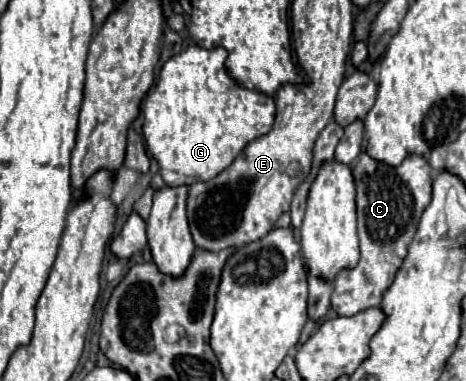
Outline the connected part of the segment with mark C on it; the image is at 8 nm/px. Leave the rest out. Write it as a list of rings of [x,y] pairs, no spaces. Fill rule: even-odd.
[[[362,151],[350,169],[356,181],[360,261],[354,269],[340,271],[332,283],[332,309],[338,315],[356,315],[364,309],[380,307],[382,293],[392,285],[398,269],[402,267],[418,221],[432,197],[432,167],[422,155],[410,155],[402,165],[392,167],[382,161],[374,161],[366,151]]]

